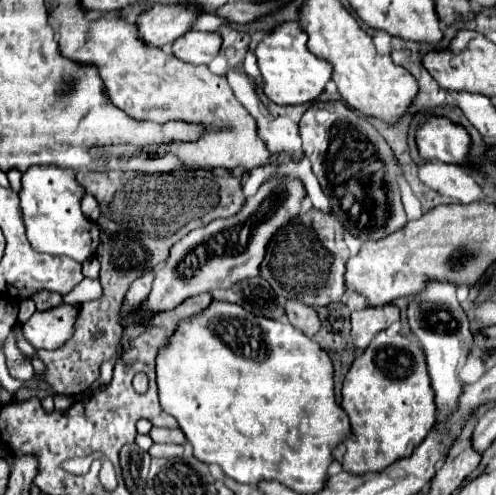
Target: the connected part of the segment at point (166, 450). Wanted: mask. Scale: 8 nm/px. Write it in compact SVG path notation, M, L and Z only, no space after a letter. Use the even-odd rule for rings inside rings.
M154 443L148 451L152 457L180 457L184 453L182 445L172 445L172 443Z

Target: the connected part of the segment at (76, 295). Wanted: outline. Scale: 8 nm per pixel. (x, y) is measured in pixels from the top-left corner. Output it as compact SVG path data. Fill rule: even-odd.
M82 279L80 285L76 285L68 295L64 295L64 303L84 303L84 301L92 301L98 299L102 295L102 287L98 281L92 279Z

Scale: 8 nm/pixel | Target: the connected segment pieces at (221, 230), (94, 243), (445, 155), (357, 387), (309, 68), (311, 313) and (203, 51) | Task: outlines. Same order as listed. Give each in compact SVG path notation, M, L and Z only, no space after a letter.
M272 177L256 195L248 197L244 207L226 219L216 219L206 227L190 231L172 249L166 263L156 269L154 285L148 299L142 303L144 315L156 315L156 311L168 311L178 307L184 299L200 295L212 289L226 289L234 283L256 277L260 263L266 255L266 247L278 229L288 225L300 211L306 197L304 185L296 177Z
M30 167L22 177L20 207L28 231L28 241L36 251L50 255L68 255L78 263L86 261L100 243L98 225L84 217L80 201L86 189L76 181L76 171L64 167Z
M430 117L416 129L416 145L422 159L438 159L452 165L464 165L470 135L464 127L446 117Z
M386 331L378 333L368 349L358 355L344 379L342 387L342 405L346 415L350 417L352 437L344 439L346 453L342 457L342 469L352 475L366 475L382 471L384 467L396 463L396 459L408 457L414 447L428 435L432 425L436 423L436 405L434 391L430 387L430 377L426 369L424 351L414 335L386 335Z
M294 21L276 25L272 33L254 47L254 55L264 81L262 91L276 105L310 103L324 91L326 81L332 77L332 65L308 51L306 35Z
M286 299L284 309L286 309L288 321L290 321L296 329L304 331L304 333L310 335L310 337L318 333L318 329L320 329L320 319L318 319L318 315L316 315L316 311L314 311L312 307L308 307L308 305L304 305L304 303L296 301L296 299Z
M188 31L184 37L172 43L172 53L192 65L208 65L220 51L222 39L218 33L202 33L202 31Z

